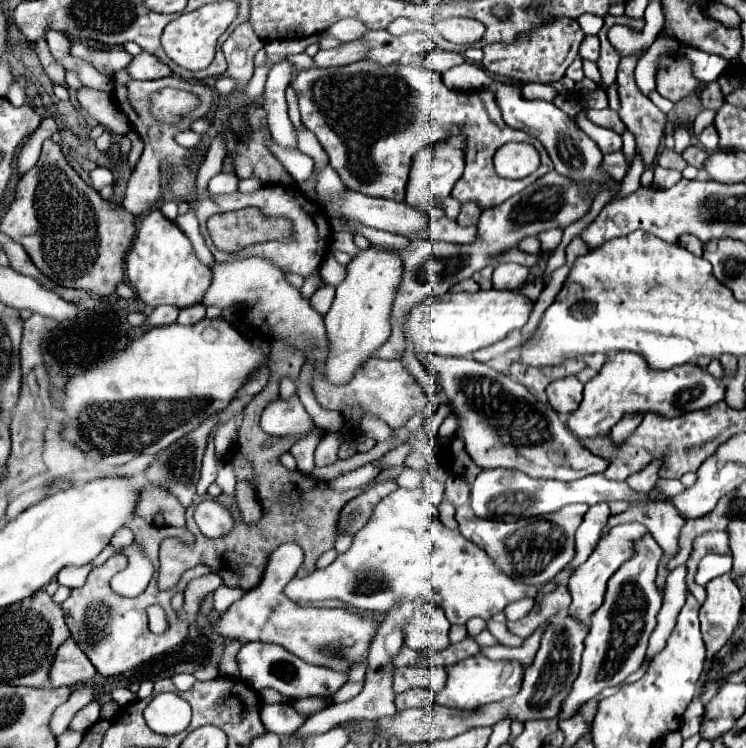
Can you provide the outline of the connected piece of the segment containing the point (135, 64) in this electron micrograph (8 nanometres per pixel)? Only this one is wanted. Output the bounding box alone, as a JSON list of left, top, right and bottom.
[125,52,173,80]

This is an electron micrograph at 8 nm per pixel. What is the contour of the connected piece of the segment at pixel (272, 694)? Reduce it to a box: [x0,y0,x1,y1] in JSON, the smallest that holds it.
[260,688,288,704]

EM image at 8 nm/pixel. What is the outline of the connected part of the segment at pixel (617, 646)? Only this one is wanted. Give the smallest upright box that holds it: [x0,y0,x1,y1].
[559,536,661,720]

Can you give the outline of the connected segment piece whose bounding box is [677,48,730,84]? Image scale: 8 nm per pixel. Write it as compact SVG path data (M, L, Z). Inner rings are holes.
M680 48L677 54L691 63L694 59L692 71L701 84L716 80L718 75L721 75L730 64L720 56L709 54L695 48Z

